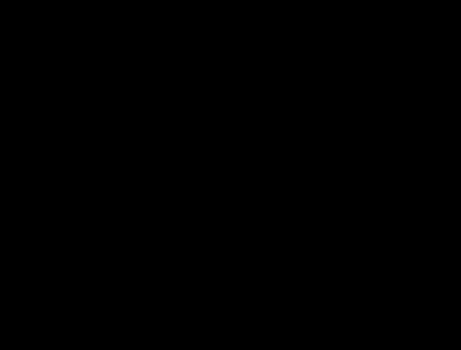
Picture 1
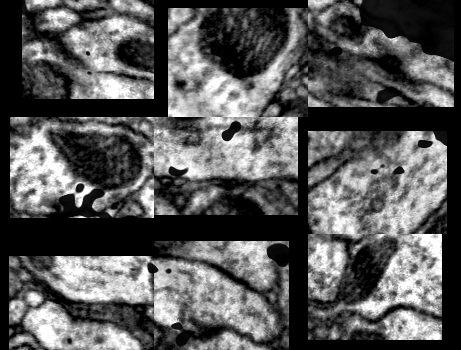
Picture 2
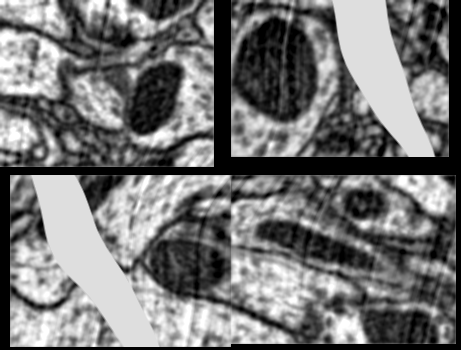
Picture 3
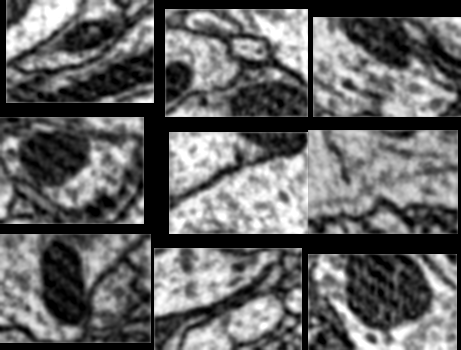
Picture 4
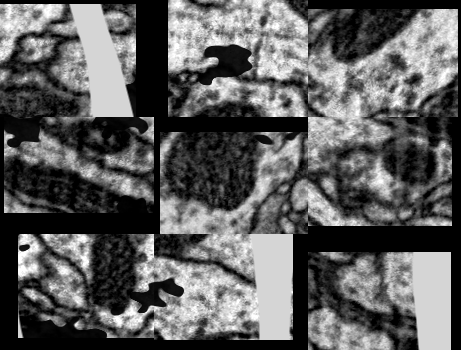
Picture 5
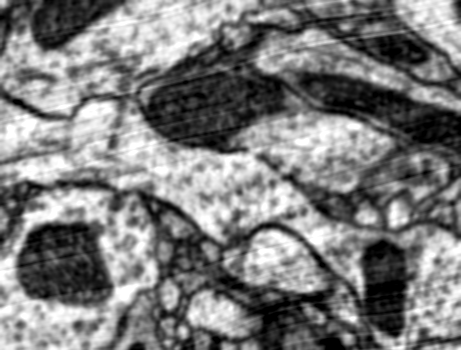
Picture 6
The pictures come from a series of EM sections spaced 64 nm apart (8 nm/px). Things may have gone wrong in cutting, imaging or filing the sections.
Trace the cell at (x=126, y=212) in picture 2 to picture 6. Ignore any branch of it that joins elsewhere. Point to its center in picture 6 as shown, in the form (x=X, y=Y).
(x=441, y=213)

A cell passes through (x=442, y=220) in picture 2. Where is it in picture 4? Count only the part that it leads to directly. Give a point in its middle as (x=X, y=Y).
(x=262, y=106)

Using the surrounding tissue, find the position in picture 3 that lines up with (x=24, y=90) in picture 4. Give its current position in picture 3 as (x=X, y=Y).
(x=439, y=269)

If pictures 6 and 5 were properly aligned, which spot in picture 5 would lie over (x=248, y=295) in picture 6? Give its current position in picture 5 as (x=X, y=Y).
(x=375, y=319)

